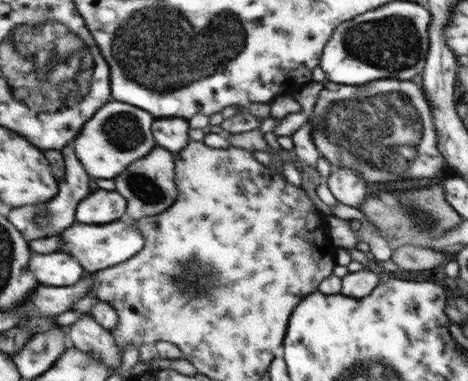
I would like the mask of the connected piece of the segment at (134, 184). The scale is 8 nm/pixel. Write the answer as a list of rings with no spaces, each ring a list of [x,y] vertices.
[[[161,146],[155,147],[146,157],[135,161],[117,180],[117,190],[128,200],[130,220],[139,220],[158,215],[178,200],[178,183],[176,182],[176,158],[174,153]]]

